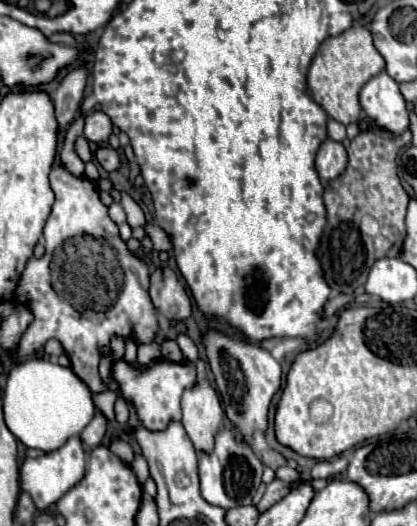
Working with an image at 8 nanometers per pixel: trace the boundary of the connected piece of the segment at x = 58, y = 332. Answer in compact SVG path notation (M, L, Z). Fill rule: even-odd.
M57 166L49 174L51 190L55 192L55 202L51 208L51 214L43 228L45 238L45 256L43 258L31 258L27 262L27 268L19 280L17 296L27 300L31 304L31 310L35 314L33 322L25 330L23 338L17 346L17 358L25 360L25 356L35 356L43 350L45 342L49 338L55 338L65 348L73 372L91 388L91 392L101 392L105 386L99 378L99 348L109 344L113 334L121 334L125 338L135 336L137 342L153 342L155 332L159 328L155 308L149 298L149 264L131 254L125 246L125 242L119 238L117 224L109 218L107 206L99 200L97 184L91 182L85 176L73 176L65 168Z

